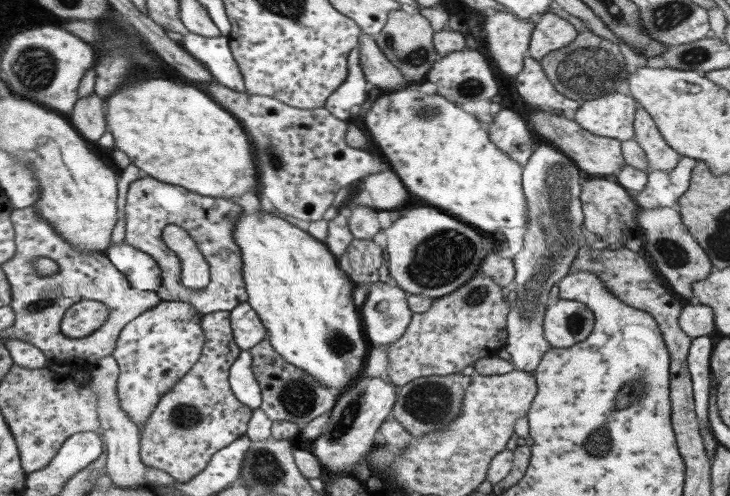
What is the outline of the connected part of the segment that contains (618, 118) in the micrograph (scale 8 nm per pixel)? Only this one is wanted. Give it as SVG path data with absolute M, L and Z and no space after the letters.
M612 91L582 103L574 114L574 120L595 136L631 140L638 109L639 104L633 97Z

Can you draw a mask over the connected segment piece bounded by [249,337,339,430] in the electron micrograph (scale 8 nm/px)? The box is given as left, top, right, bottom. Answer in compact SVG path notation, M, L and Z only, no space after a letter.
M269 337L251 349L252 370L262 390L262 410L275 421L290 421L305 429L319 416L336 408L339 393L315 381L307 371L289 364L271 344Z

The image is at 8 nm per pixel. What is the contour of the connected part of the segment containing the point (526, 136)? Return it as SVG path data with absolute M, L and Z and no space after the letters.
M502 107L489 125L490 139L514 161L523 166L532 158L537 143L523 116L515 110Z

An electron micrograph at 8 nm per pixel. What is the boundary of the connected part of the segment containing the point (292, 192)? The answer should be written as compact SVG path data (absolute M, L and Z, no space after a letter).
M218 81L205 82L203 88L241 121L252 138L260 170L261 193L257 196L264 210L276 210L281 215L305 226L309 222L323 220L323 216L333 204L333 200L337 198L337 192L341 188L353 182L363 182L372 174L392 170L384 157L373 156L365 150L351 146L346 139L349 122L336 117L327 107L297 108L271 96L237 92Z

